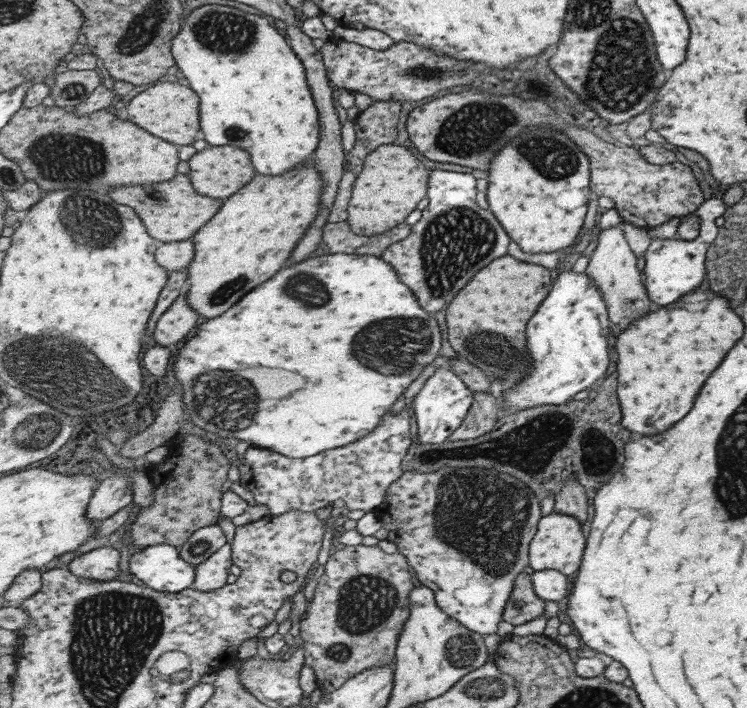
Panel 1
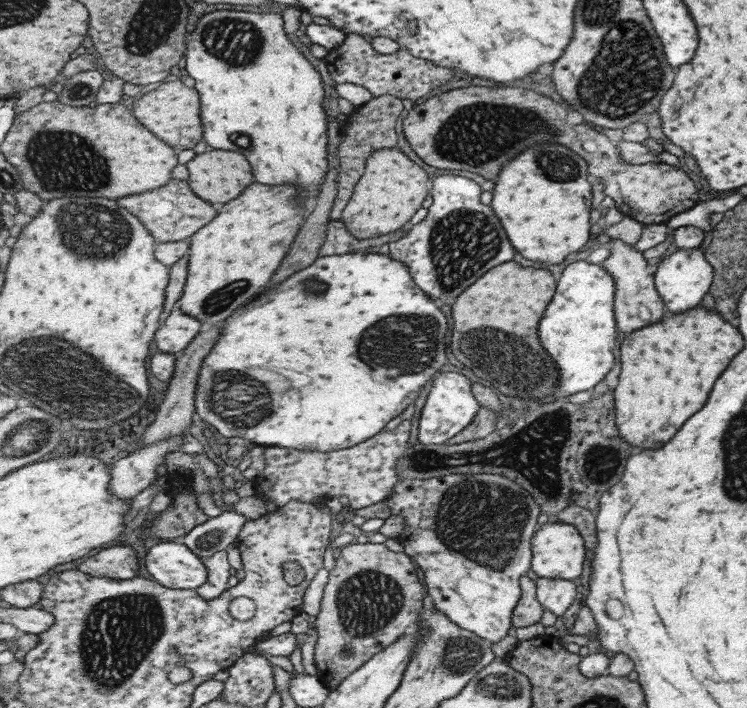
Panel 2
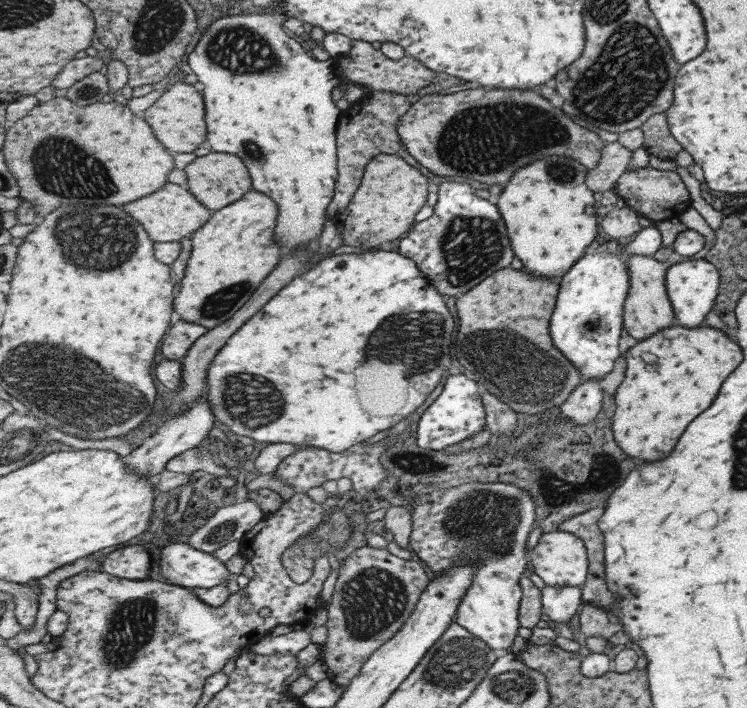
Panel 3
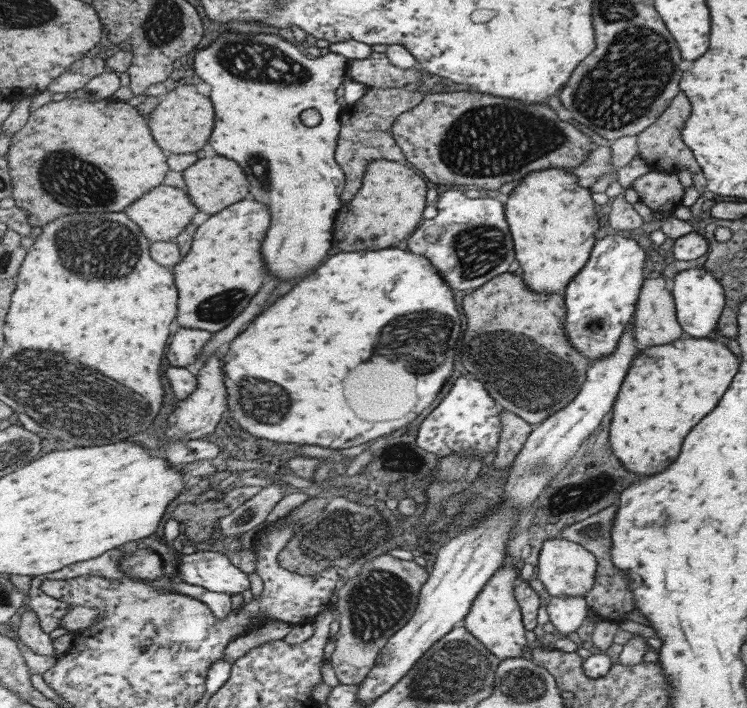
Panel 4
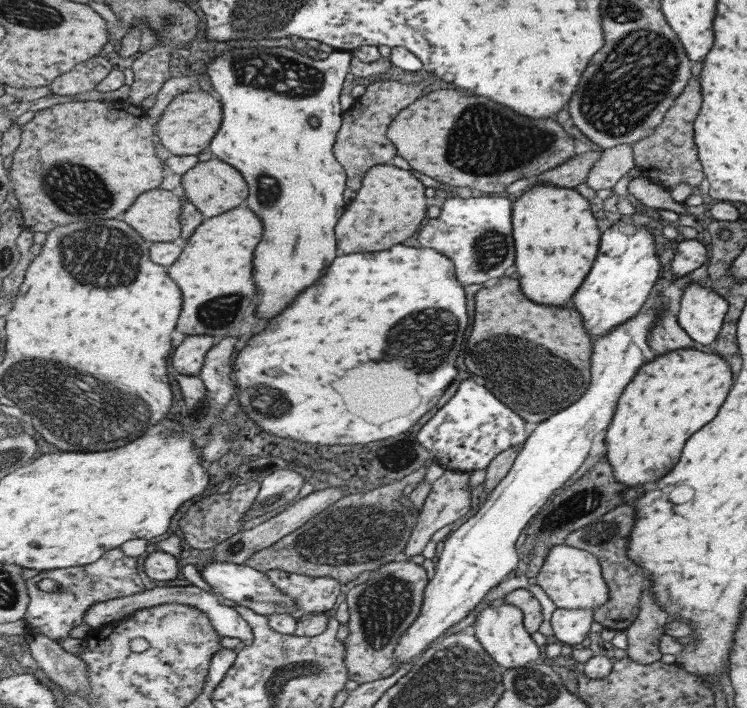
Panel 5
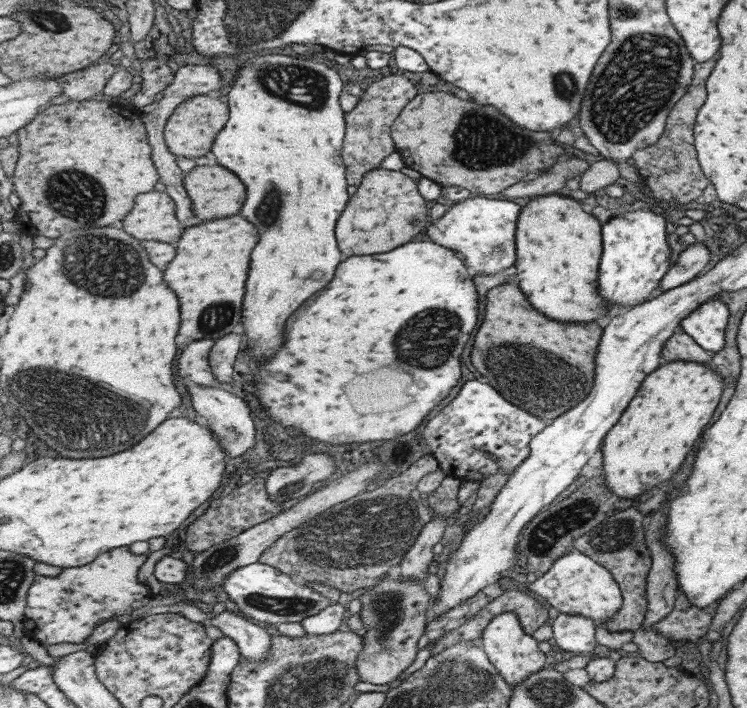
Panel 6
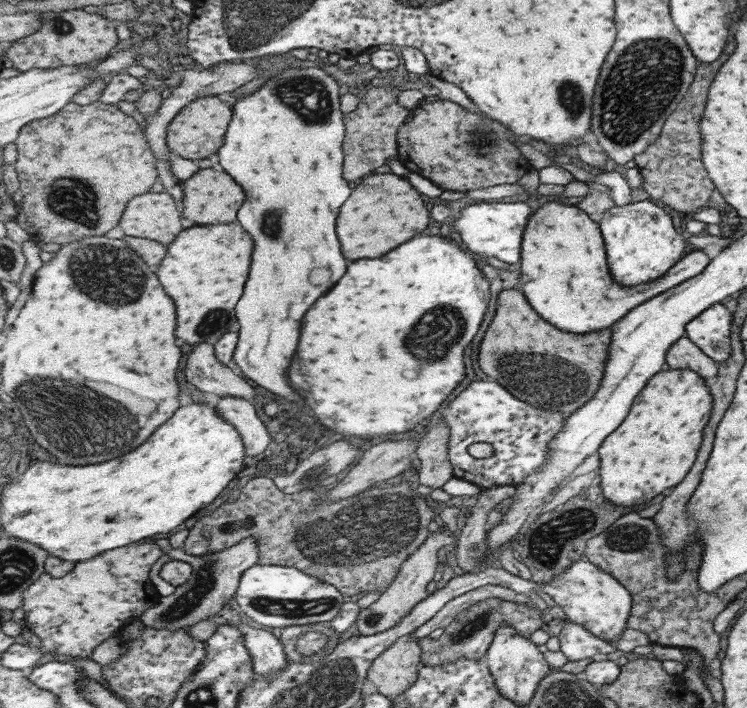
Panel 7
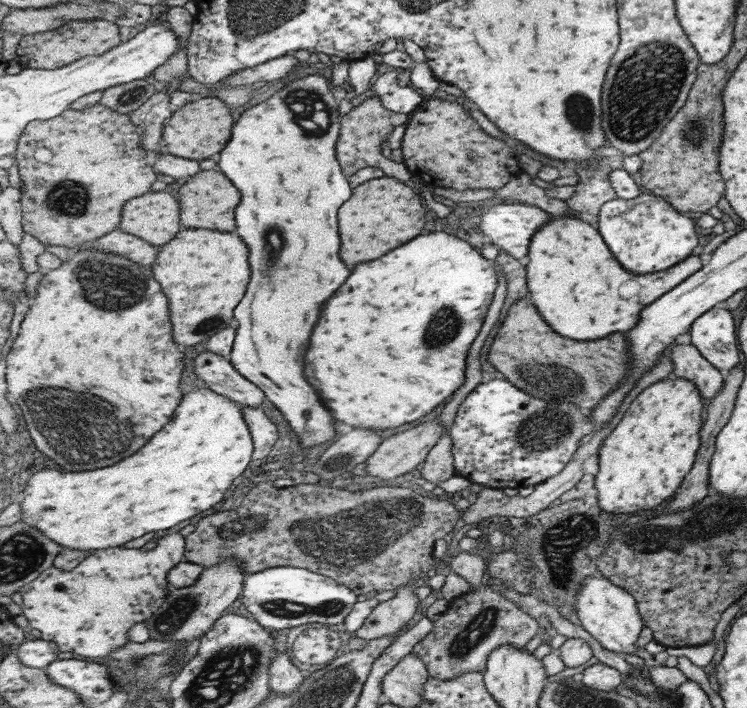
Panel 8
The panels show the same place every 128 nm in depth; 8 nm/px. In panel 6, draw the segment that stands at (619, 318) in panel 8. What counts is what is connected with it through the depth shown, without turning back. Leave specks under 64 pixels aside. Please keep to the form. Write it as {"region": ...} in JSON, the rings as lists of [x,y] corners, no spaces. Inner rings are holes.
{"region":[[[557,193],[550,195],[533,197],[520,214],[520,223],[516,232],[516,251],[519,260],[519,284],[529,296],[529,302],[537,306],[553,320],[559,322],[594,322],[596,318],[603,318],[611,312],[615,304],[601,306],[599,298],[595,296],[595,272],[597,272],[597,262],[601,254],[602,242],[599,238],[599,224],[593,216],[581,210],[581,204],[571,198],[561,196]],[[695,242],[687,245],[677,256],[673,266],[667,269],[657,289],[666,291],[685,284],[709,262],[709,256],[711,254],[705,244]]]}

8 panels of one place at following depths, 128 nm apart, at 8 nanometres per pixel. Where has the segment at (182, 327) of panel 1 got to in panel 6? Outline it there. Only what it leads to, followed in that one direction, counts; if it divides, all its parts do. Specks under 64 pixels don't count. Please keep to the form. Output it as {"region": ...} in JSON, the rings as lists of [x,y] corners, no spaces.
{"region":[[[200,340],[189,343],[182,350],[178,364],[181,377],[186,381],[193,381],[203,386],[227,388],[227,384],[218,381],[210,365],[210,354],[215,343],[216,340]]]}

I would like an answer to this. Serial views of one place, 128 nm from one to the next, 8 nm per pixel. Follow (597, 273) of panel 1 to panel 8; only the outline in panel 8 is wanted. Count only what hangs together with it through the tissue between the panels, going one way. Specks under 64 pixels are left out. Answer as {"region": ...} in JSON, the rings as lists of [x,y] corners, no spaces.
{"region":[[[691,343],[670,346],[668,357],[672,362],[671,376],[690,380],[697,387],[704,406],[710,403],[723,384],[723,373],[709,364]]]}

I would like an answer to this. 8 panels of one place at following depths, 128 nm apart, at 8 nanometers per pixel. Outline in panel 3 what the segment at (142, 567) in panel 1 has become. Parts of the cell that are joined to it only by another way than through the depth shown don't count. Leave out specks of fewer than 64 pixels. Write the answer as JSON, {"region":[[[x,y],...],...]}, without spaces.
{"region":[[[173,542],[161,551],[160,572],[171,584],[192,590],[213,588],[236,576],[214,554],[193,548],[188,543]]]}

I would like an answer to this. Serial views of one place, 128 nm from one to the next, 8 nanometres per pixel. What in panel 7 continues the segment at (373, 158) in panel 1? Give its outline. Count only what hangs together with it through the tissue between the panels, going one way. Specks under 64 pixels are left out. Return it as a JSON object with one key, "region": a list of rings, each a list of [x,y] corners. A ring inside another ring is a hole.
{"region":[[[397,174],[367,176],[349,198],[349,204],[345,204],[345,208],[341,210],[337,222],[337,232],[341,236],[345,258],[359,260],[359,258],[385,256],[387,252],[395,250],[397,246],[409,242],[419,232],[423,232],[431,222],[430,211],[425,208],[423,196],[411,186],[409,180]],[[399,218],[417,218],[417,220],[399,220]]]}

